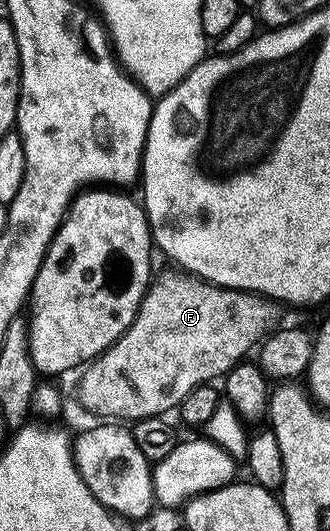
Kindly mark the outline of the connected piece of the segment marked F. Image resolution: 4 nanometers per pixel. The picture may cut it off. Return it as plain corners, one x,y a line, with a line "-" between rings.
179,270
168,271
172,272
164,272
161,276
159,273
155,277
132,329
116,343
116,347
105,352
83,373
80,404
86,411
100,416
96,418
107,418
112,422
135,422
148,420
152,416
163,417
168,414
164,412
171,408
172,411
179,409
180,403
193,390
211,385
219,376
220,379
227,377
233,368
245,363
246,358
251,357
248,355
252,347
254,352
273,327
271,324
276,320
278,308
265,297
205,284
196,276
189,276

